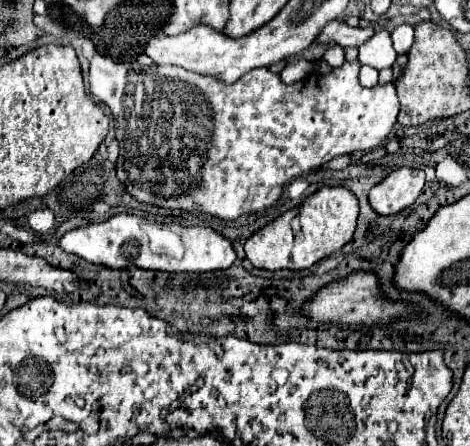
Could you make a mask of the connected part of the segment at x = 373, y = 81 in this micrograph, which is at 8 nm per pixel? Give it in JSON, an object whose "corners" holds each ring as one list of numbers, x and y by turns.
{"corners":[[362,65,359,71,359,81,362,87,374,87,374,85,378,84,378,70]]}

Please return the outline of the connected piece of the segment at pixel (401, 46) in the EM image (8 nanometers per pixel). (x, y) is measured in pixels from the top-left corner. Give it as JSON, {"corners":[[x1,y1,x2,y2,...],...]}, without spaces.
{"corners":[[398,25,391,33,394,47,398,51,408,51,412,45,412,35,414,35,414,27,412,25]]}

